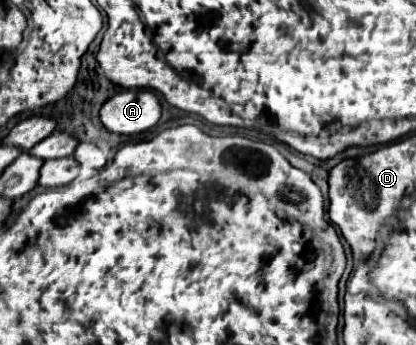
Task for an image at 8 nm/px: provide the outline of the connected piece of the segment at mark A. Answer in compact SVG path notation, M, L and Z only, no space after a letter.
M127 89L101 107L101 123L107 131L117 135L135 135L151 129L161 117L161 105L155 93L141 89Z

